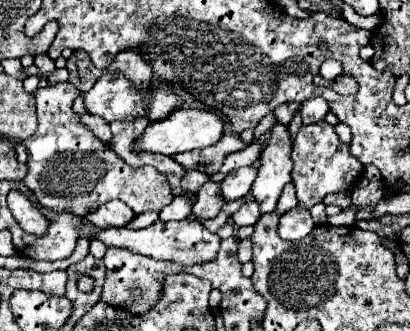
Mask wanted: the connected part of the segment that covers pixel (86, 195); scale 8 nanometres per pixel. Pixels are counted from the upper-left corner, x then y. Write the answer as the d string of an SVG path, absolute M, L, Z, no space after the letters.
M55 84L35 90L39 128L35 136L23 140L29 160L25 186L35 194L37 202L53 212L71 212L79 218L95 212L95 208L109 200L123 200L137 214L147 210L161 210L171 200L171 186L163 174L151 166L131 168L125 164L109 144L95 138L95 134L73 112L71 104L81 92L71 84Z

